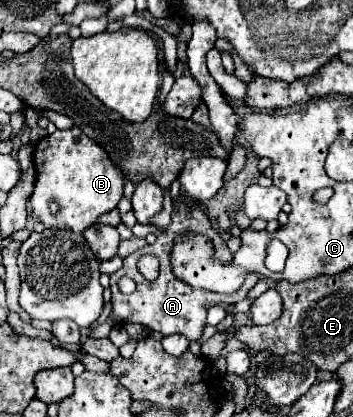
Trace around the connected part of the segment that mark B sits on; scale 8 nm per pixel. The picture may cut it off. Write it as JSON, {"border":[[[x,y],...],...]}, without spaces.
{"border":[[[76,126],[70,130],[56,130],[42,138],[36,144],[34,166],[36,188],[30,208],[32,216],[46,226],[66,226],[74,232],[84,232],[100,214],[114,210],[122,198],[122,170],[110,160],[102,146],[90,140]]]}

